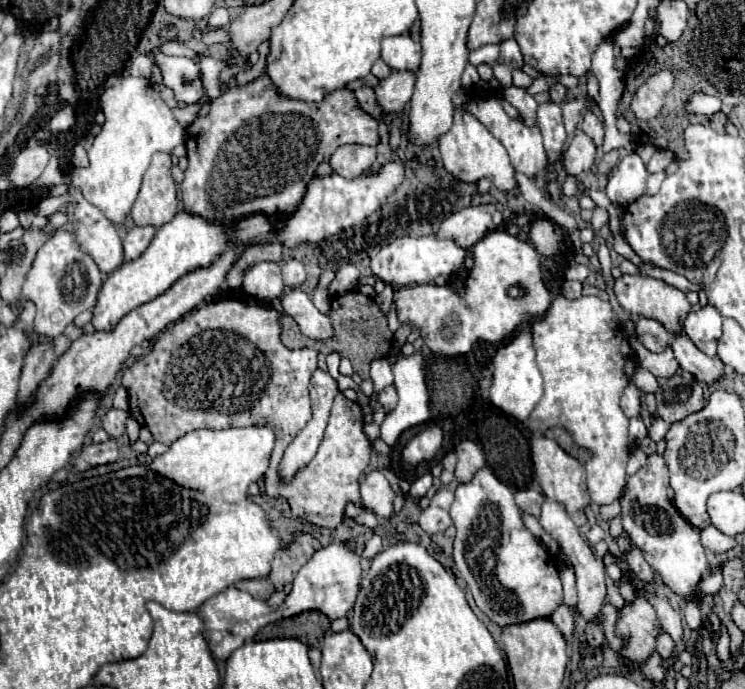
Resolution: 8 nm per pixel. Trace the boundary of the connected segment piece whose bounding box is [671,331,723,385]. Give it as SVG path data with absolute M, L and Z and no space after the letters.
M683 331L671 337L671 349L675 351L675 359L679 361L679 365L689 371L697 381L705 381L707 385L711 385L717 377L723 375L721 359L701 353Z

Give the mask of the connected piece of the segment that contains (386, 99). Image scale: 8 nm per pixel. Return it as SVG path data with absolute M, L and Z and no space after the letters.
M391 71L391 75L375 87L377 99L387 113L401 111L413 95L417 75L413 71Z

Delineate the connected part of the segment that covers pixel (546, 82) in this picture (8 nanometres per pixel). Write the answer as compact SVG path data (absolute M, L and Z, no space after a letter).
M539 77L539 79L533 81L533 85L527 89L527 93L531 93L531 95L545 93L545 91L549 91L549 87L551 87L553 83L559 83L559 79L557 79L557 77Z

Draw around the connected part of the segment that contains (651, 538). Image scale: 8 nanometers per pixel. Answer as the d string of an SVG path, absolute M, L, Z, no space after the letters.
M649 455L647 463L627 479L625 497L621 499L623 529L629 533L631 543L639 547L645 561L661 575L663 583L685 601L699 599L699 583L709 569L705 549L699 541L699 529L693 527L667 499L669 473L661 455Z

